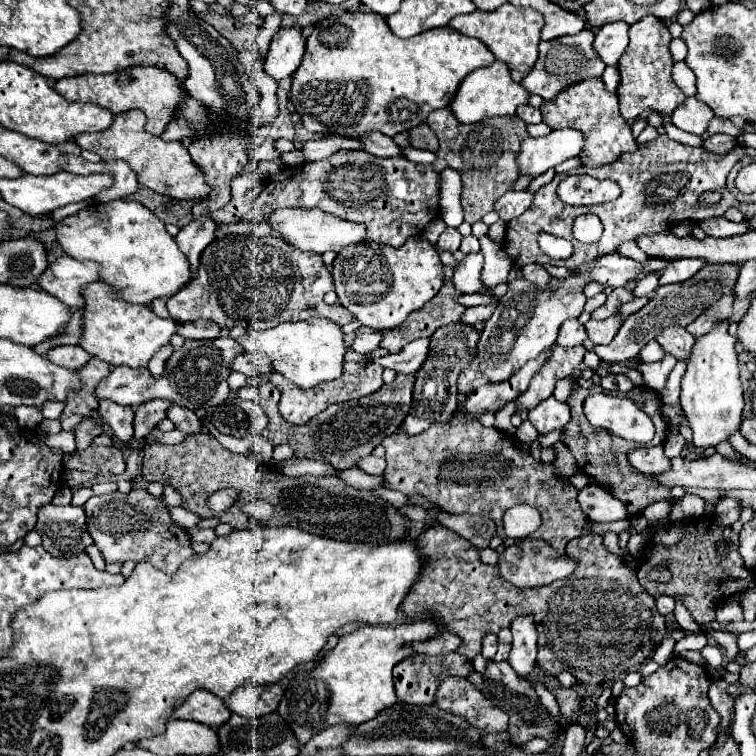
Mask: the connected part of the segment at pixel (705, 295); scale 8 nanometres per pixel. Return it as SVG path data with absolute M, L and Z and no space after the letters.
M706 264L704 268L700 268L700 272L696 272L686 282L660 286L656 290L656 294L652 296L652 300L642 310L638 310L636 314L632 314L632 316L628 316L624 320L624 324L620 326L618 334L614 336L614 340L608 346L596 345L587 338L584 341L584 347L587 351L593 351L598 354L606 362L630 360L630 358L638 356L640 350L644 348L644 344L654 340L664 328L668 328L672 324L688 326L706 308L710 308L714 302L718 302L724 294L732 294L732 288L734 288L734 284L738 280L738 274L740 274L740 266L738 264Z

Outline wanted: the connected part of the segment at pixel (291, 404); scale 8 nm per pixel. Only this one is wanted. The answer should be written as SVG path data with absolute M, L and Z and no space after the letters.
M345 362L344 372L338 380L332 380L332 382L324 382L324 384L318 384L314 388L298 388L296 384L292 384L290 380L286 380L284 376L276 374L276 372L270 372L270 374L264 374L262 376L262 384L274 384L282 398L280 398L280 414L292 422L292 424L306 424L310 418L314 418L316 414L320 414L328 404L334 404L334 402L346 402L346 400L356 400L356 398L362 398L362 396L368 396L368 394L374 394L376 390L382 388L382 372L384 368L380 368L380 364L376 362Z

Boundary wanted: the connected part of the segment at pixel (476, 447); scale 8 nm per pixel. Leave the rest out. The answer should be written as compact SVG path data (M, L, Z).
M460 420L452 424L432 426L420 436L406 436L396 432L392 436L386 436L382 440L382 446L386 448L388 464L382 474L384 486L404 494L418 492L432 504L438 504L448 514L482 514L492 518L496 524L502 524L502 516L508 508L516 504L530 504L542 514L542 526L534 532L534 536L546 538L546 542L550 542L556 548L560 548L560 538L562 542L566 542L590 532L590 520L584 516L578 504L578 488L574 488L566 478L558 478L554 472L554 464L544 464L540 460L534 460L530 454L524 454L520 450L520 442L514 436L508 436L506 432L486 428L480 422Z

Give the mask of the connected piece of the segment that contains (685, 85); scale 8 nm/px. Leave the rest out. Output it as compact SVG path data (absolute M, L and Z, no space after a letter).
M676 62L676 66L674 66L674 82L682 88L682 92L686 96L694 96L696 94L696 76L686 66L686 62Z

